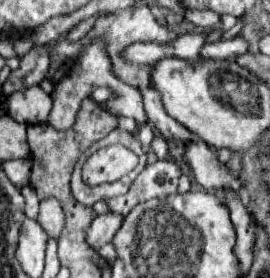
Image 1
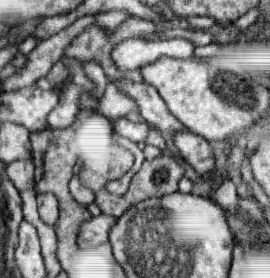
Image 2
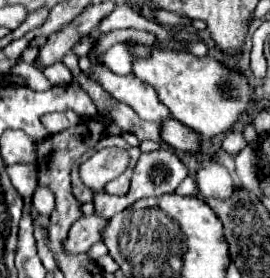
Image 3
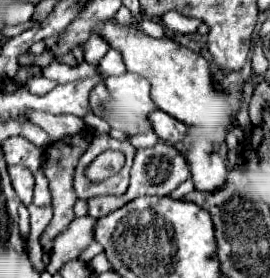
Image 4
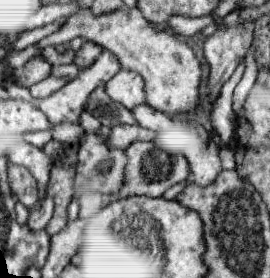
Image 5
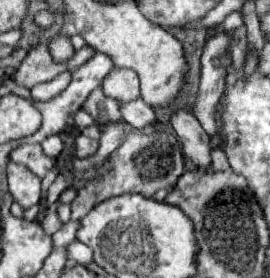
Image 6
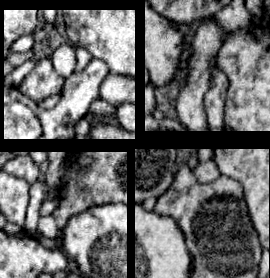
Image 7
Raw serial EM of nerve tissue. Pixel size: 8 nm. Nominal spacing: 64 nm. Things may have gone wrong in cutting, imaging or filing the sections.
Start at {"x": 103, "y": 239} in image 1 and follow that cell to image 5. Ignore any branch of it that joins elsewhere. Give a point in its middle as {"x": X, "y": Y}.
{"x": 64, "y": 246}

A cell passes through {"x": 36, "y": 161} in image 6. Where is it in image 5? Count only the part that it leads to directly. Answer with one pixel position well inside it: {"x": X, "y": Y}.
{"x": 39, "y": 164}

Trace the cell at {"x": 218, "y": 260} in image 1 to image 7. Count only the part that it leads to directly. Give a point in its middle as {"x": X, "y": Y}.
{"x": 144, "y": 254}

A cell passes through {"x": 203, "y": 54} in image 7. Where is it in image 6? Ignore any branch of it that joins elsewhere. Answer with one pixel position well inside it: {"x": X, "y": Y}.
{"x": 197, "y": 145}

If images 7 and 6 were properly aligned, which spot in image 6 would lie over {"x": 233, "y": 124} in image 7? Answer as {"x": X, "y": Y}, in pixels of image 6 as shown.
{"x": 223, "y": 132}

